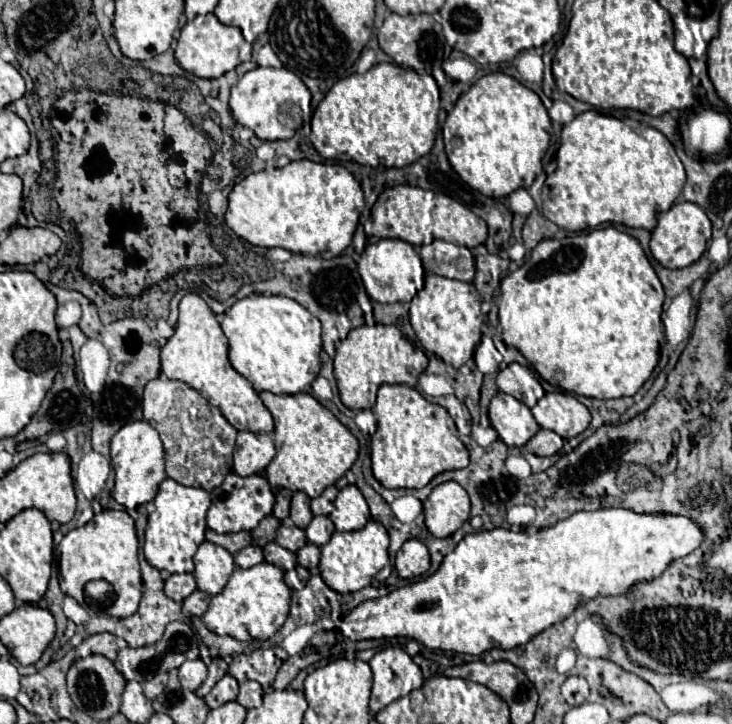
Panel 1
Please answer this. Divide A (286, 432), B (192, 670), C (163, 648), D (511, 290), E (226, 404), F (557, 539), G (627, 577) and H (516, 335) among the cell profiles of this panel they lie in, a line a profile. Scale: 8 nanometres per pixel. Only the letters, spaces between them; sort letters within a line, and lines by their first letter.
A
B
C
D H
E
F G

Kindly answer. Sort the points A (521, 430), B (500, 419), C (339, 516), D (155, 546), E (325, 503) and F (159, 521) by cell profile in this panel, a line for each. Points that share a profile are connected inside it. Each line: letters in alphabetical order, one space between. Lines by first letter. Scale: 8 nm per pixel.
A B
C
D F
E

